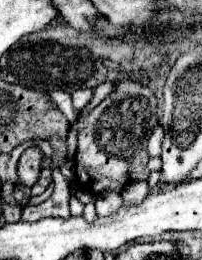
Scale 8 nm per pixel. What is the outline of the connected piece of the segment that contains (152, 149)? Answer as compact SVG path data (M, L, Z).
M157 126L149 138L149 154L151 156L161 156L161 142L163 142L163 130Z

